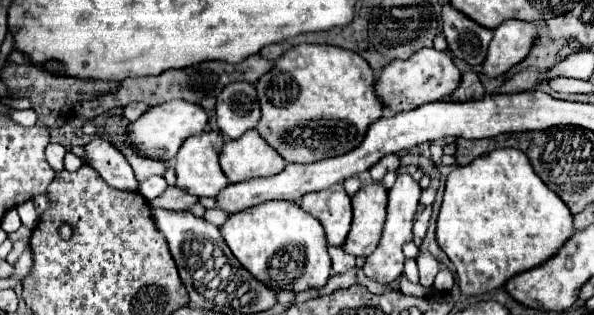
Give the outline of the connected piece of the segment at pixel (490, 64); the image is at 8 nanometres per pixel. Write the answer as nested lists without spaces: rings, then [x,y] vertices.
[[[506,20],[494,30],[494,38],[488,46],[486,60],[482,64],[484,74],[494,78],[510,70],[514,64],[526,58],[536,38],[536,28],[530,22]]]

